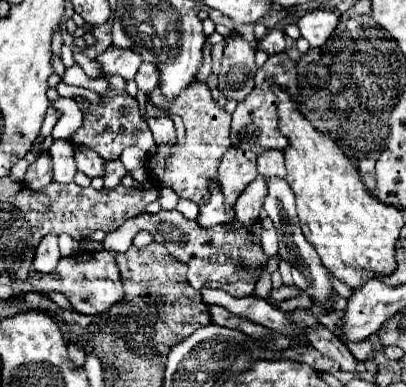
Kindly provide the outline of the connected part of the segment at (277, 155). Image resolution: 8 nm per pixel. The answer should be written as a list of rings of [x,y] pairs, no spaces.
[[[265,151],[257,157],[257,171],[263,177],[281,177],[285,179],[285,161],[281,151]]]

